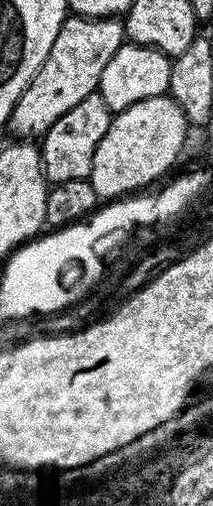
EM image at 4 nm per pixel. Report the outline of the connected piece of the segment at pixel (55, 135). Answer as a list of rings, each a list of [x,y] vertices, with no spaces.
[[[98,92],[85,96],[74,108],[69,108],[61,120],[57,120],[41,136],[39,155],[43,165],[43,176],[48,183],[54,184],[65,180],[90,179],[93,168],[93,152],[97,152],[97,144],[105,140],[105,132],[109,132],[109,124],[113,111],[101,100]]]

